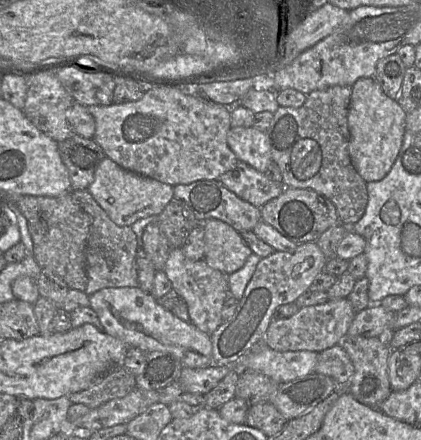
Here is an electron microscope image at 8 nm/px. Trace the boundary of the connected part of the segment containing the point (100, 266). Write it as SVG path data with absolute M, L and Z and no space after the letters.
M87 189L70 191L72 198L92 219L86 247L87 286L85 293L92 295L100 289L110 287L138 287L137 237L131 226L115 224Z

